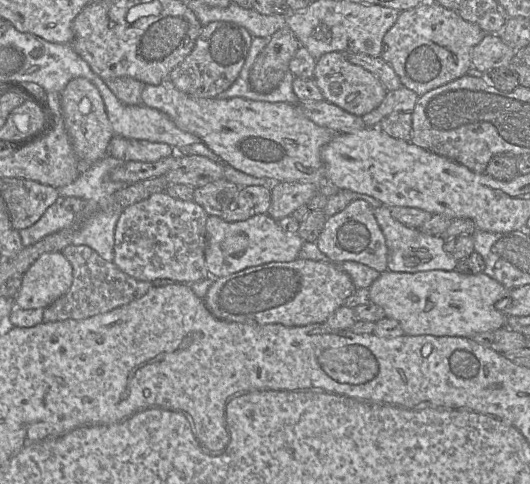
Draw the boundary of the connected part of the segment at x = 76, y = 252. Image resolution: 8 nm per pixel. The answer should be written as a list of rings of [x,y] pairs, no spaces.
[[[68,245],[61,252],[72,265],[72,285],[65,295],[44,309],[43,322],[83,320],[139,299],[153,287],[152,282],[129,276],[86,245]]]

